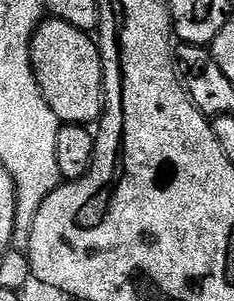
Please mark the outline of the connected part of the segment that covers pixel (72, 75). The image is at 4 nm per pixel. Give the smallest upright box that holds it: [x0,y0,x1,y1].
[30,17,102,126]

